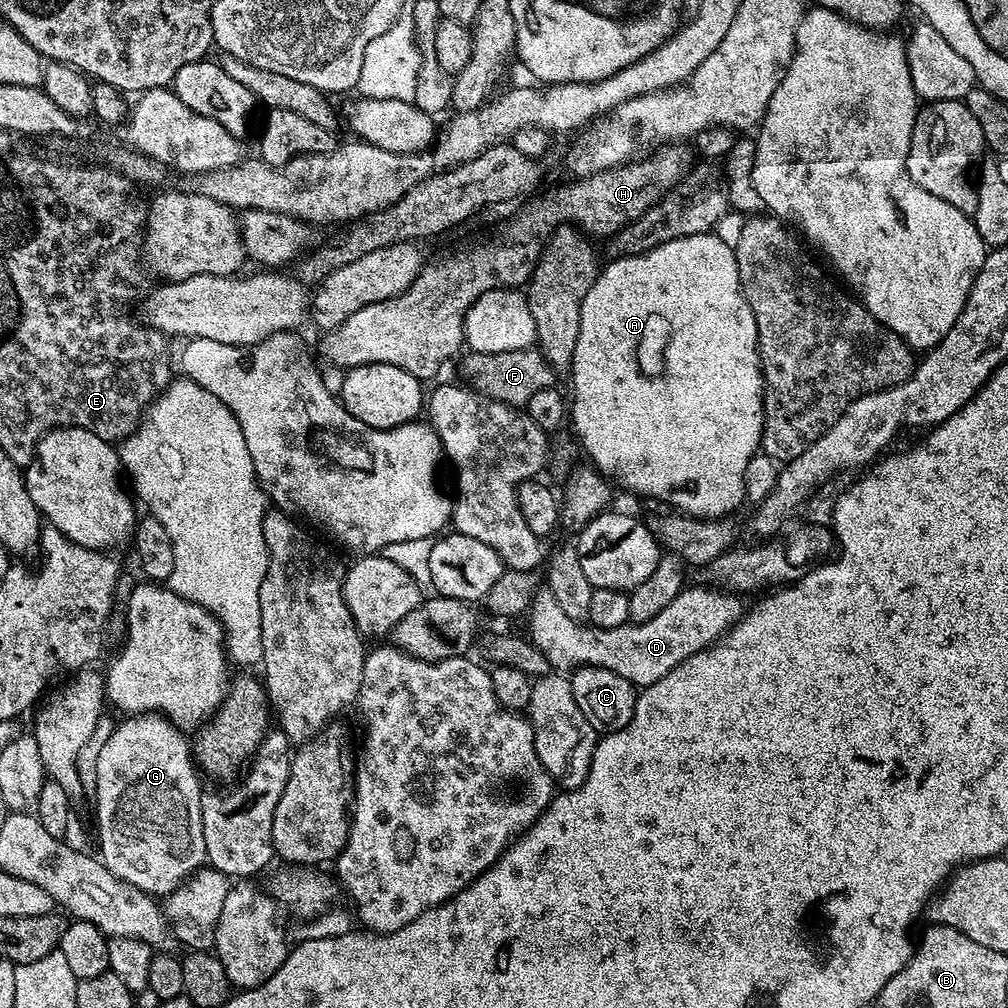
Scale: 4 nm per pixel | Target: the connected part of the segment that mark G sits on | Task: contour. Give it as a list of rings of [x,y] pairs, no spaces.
[[[132,714],[121,720],[124,721],[105,738],[104,745],[101,746],[100,753],[96,756],[96,832],[100,835],[100,852],[98,851],[98,856],[120,880],[124,880],[138,890],[147,892],[153,898],[164,898],[187,880],[191,874],[205,867],[208,859],[206,842],[202,834],[201,777],[198,775],[198,768],[194,763],[189,741],[188,744],[184,741],[187,740],[185,733],[181,732],[179,728],[175,728],[165,716],[159,714]]]

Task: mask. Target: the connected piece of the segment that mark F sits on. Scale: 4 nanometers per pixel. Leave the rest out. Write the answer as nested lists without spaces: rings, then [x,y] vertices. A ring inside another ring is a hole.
[[[533,346],[522,350],[510,350],[502,354],[486,354],[485,352],[467,353],[468,357],[461,362],[467,383],[473,392],[479,392],[488,400],[497,400],[511,408],[523,409],[538,394],[538,390],[546,390],[557,383],[558,373],[550,366],[550,362],[540,353],[539,347]]]

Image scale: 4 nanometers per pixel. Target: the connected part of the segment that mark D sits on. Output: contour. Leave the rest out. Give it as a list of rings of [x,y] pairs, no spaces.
[[[712,586],[685,587],[684,591],[658,614],[658,618],[650,618],[650,622],[633,624],[631,622],[622,626],[614,626],[614,630],[593,628],[579,620],[566,618],[562,606],[554,598],[554,594],[547,590],[537,591],[533,598],[531,608],[540,612],[540,628],[536,632],[534,614],[526,614],[527,639],[538,642],[538,650],[546,657],[549,665],[556,670],[575,670],[583,665],[598,666],[606,670],[614,670],[614,674],[622,674],[631,684],[647,686],[658,682],[674,666],[686,662],[703,648],[717,643],[725,632],[729,632],[740,620],[746,611],[739,595]]]

